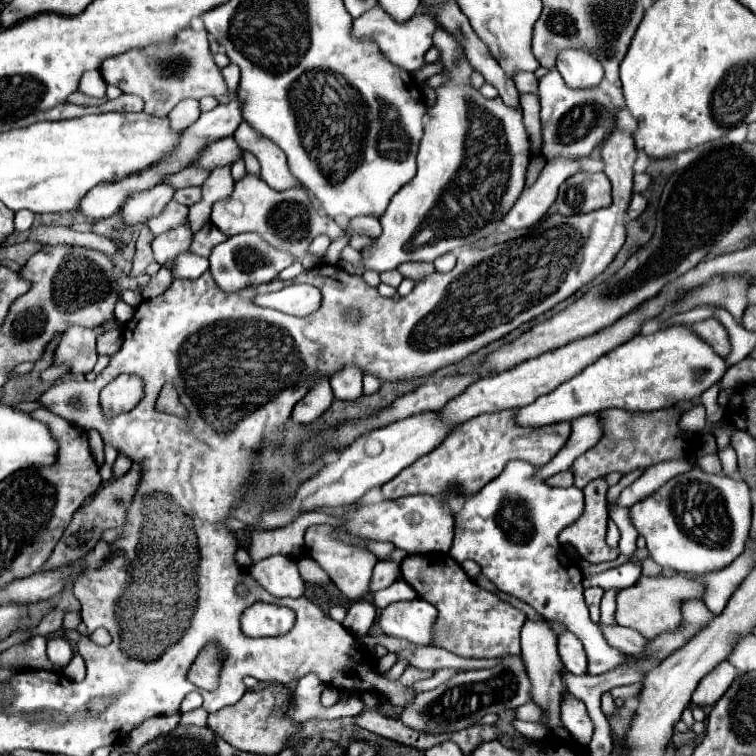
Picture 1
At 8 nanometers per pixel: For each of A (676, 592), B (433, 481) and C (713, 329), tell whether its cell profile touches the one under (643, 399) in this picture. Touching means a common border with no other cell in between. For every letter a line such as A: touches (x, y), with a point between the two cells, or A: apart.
A: apart
B: touches (537, 426)
C: touches (707, 342)

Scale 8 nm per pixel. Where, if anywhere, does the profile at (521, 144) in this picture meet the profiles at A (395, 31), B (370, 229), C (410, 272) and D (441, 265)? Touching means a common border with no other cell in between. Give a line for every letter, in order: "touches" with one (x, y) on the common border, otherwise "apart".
A: touches (433, 36)
B: touches (380, 226)
C: touches (414, 261)
D: touches (441, 255)

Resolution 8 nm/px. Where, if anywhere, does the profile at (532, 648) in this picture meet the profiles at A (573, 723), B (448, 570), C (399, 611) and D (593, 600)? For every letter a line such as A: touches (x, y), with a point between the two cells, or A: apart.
A: touches (559, 708)
B: touches (520, 636)
C: apart
D: apart

